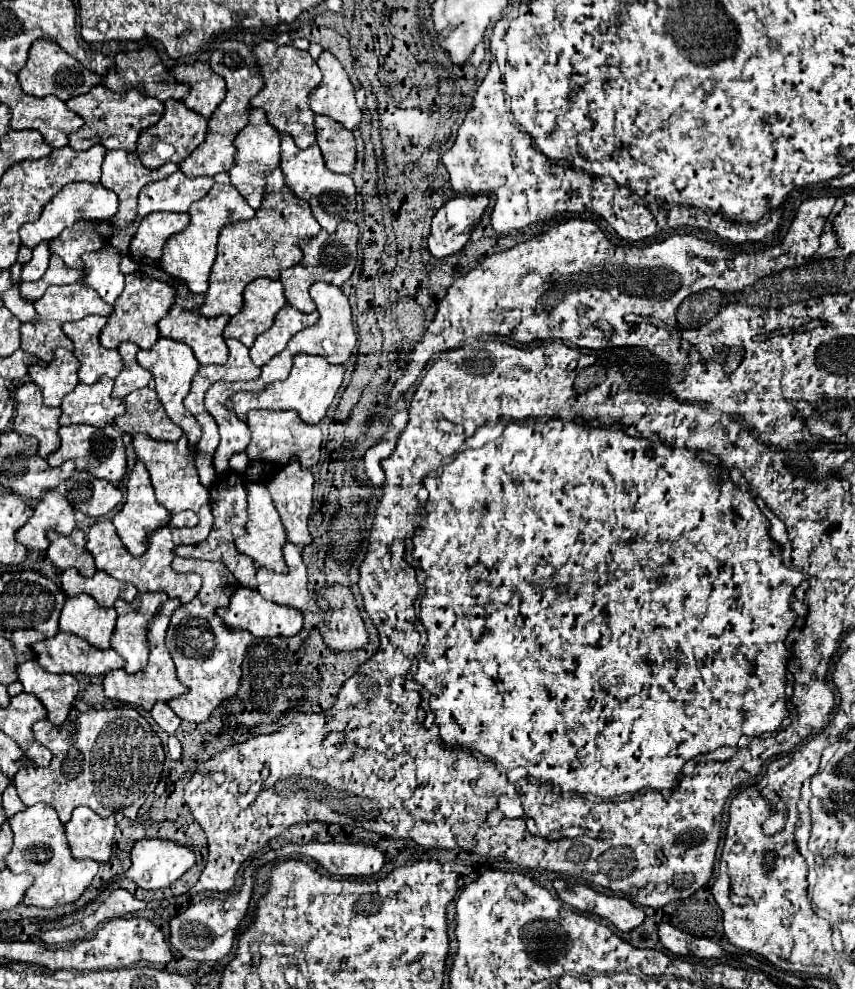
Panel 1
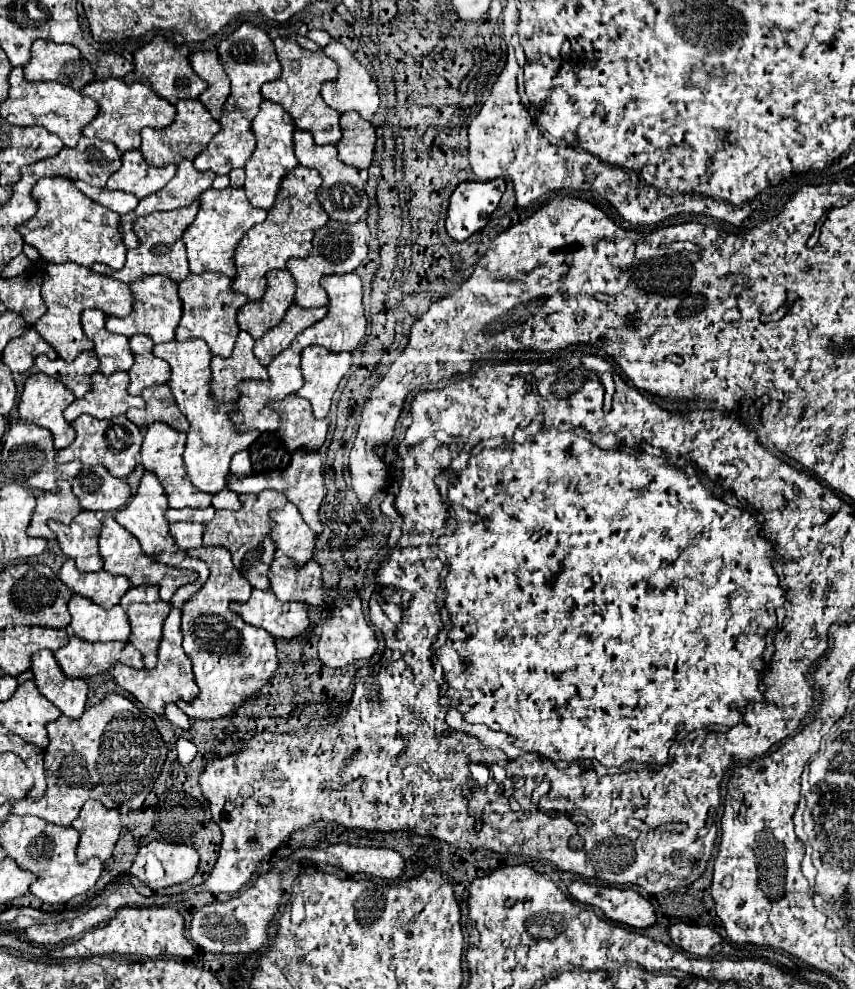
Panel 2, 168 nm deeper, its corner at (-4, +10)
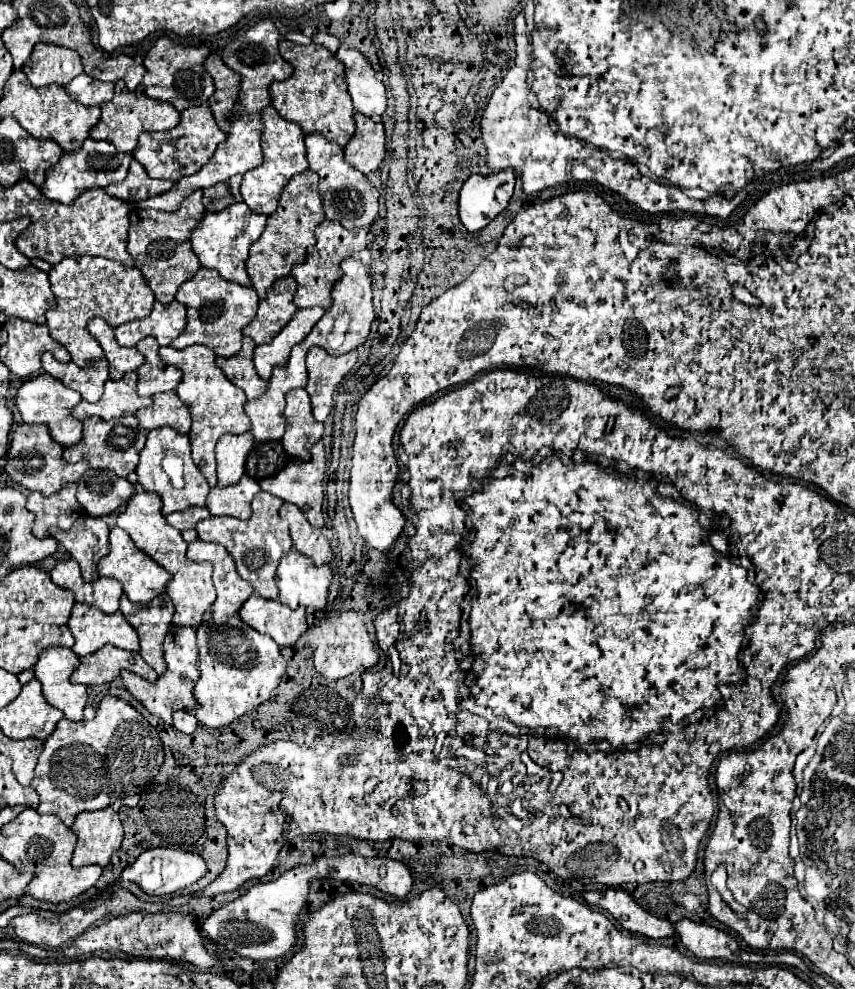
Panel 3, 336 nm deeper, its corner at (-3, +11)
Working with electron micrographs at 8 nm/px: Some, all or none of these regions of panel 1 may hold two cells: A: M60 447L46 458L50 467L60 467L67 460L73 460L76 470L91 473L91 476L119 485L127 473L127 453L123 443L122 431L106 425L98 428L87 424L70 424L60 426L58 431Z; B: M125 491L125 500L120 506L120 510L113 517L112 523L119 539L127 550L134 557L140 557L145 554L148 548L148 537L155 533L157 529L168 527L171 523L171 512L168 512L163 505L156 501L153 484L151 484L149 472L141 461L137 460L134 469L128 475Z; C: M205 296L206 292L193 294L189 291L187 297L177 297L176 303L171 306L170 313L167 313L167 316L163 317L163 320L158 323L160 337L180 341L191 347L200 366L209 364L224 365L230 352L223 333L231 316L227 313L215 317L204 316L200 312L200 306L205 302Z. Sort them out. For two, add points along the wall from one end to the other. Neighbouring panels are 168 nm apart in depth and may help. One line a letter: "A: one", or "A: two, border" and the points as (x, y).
A: one
B: one
C: one

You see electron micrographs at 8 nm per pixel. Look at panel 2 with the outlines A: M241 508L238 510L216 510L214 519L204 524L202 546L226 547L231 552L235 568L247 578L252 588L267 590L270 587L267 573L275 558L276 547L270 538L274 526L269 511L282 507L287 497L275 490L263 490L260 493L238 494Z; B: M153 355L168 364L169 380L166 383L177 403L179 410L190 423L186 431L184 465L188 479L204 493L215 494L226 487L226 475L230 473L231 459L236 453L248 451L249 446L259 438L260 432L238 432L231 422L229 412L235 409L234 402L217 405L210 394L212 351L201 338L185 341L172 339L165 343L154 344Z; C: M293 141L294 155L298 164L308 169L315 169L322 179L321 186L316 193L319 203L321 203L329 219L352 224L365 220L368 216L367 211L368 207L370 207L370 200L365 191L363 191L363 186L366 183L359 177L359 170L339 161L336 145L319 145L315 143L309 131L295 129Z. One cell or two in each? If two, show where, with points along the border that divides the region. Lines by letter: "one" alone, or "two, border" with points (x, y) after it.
A: one
B: one
C: one

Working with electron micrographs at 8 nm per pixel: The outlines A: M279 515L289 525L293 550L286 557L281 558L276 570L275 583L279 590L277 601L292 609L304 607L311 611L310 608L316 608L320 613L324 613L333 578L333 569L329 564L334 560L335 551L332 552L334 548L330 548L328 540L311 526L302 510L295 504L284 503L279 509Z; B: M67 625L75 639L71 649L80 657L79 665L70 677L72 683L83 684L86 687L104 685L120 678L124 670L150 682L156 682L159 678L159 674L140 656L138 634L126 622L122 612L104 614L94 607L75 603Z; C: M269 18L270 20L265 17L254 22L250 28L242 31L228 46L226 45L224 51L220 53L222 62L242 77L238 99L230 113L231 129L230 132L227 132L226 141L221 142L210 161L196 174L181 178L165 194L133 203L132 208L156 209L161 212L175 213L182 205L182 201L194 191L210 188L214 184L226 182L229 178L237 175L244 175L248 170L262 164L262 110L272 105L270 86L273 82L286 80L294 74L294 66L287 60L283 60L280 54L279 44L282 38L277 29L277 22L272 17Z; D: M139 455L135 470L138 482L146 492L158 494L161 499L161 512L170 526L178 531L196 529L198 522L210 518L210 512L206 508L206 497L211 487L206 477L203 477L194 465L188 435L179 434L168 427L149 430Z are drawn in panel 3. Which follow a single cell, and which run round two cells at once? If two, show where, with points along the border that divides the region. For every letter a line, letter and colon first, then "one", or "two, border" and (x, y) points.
A: two, border (293, 550), (304, 553), (316, 565), (328, 565)
B: two, border (138, 653), (106, 644), (93, 653), (80, 657)
C: one
D: two, border (205, 507), (194, 505), (165, 516)

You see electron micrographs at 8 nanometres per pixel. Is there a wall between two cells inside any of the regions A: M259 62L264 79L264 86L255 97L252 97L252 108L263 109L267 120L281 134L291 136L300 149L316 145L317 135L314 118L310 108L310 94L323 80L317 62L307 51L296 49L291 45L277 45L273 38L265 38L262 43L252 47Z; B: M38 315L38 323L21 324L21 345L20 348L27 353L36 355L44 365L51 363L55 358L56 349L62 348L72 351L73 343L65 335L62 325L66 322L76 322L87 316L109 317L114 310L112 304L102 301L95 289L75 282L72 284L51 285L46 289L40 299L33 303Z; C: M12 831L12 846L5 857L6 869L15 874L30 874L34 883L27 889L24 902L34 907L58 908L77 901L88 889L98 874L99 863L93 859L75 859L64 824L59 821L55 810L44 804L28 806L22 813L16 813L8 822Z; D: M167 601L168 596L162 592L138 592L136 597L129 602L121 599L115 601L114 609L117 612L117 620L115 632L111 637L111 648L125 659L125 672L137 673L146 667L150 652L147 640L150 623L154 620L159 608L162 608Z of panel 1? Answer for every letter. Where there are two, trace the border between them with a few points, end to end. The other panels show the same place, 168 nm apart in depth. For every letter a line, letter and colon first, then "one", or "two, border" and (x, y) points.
A: one
B: one
C: one
D: one

